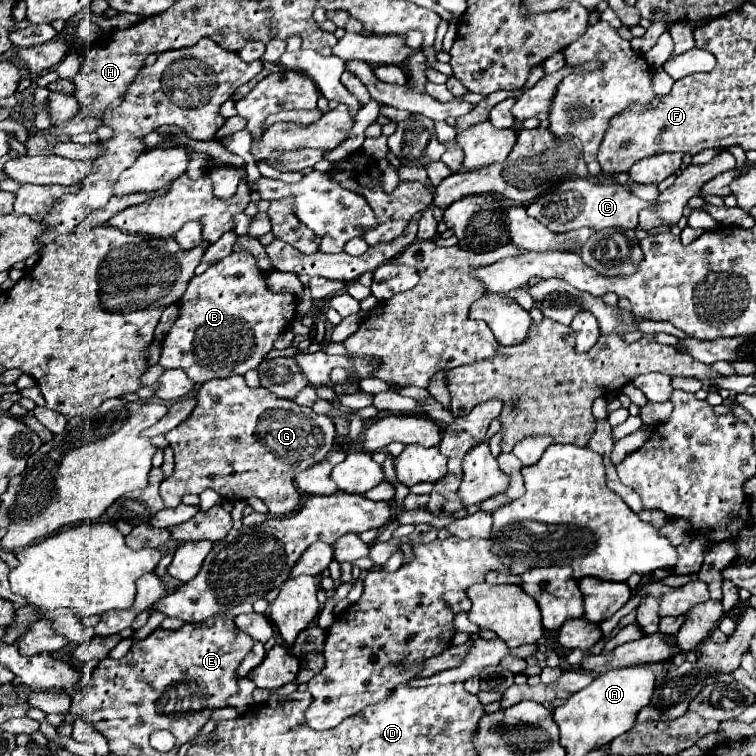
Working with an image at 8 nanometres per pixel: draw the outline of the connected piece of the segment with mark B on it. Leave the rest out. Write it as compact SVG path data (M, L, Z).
M245 250L233 252L203 274L193 276L179 300L179 318L161 344L157 364L165 370L185 370L195 384L245 374L247 370L257 368L273 350L281 332L293 322L297 306L293 294L275 294L265 282L265 272L257 268L255 256Z

